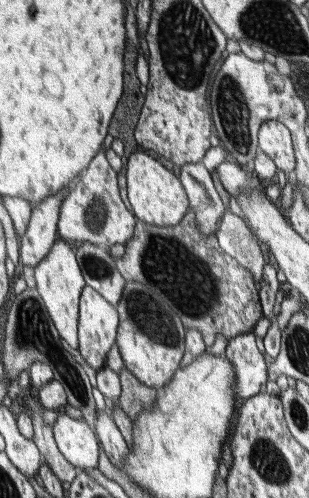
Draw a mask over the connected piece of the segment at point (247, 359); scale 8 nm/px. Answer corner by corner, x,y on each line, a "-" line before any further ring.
253,333
237,335
229,339
225,347
227,359
233,363
233,371
237,375
235,391
239,401
245,401
259,391
263,391
265,381
269,381
269,371
267,371
267,357
259,353
255,347
255,337

